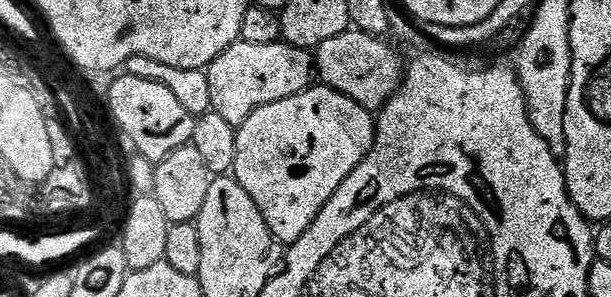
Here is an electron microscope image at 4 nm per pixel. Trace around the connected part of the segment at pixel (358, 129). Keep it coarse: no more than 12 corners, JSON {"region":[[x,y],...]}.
{"region":[[325,87],[252,111],[232,176],[289,247],[374,146]]}

